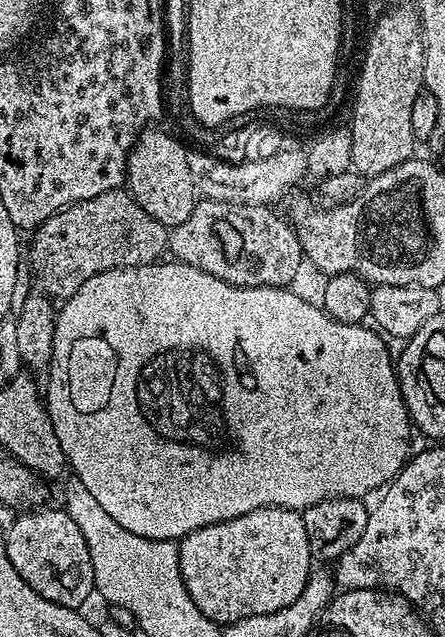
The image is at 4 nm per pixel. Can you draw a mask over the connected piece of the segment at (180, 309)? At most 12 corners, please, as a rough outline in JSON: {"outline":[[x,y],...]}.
{"outline":[[188,263],[55,317],[47,416],[121,529],[386,488],[387,339]]}

